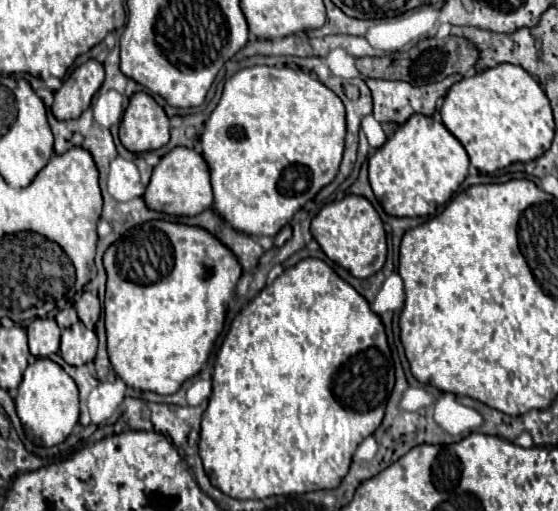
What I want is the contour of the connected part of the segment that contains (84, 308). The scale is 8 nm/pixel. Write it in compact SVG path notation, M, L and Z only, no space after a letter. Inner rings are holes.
M83 292L81 298L75 302L75 308L77 308L79 320L93 330L95 324L97 324L97 320L99 320L99 316L101 316L101 304L99 304L97 294Z

